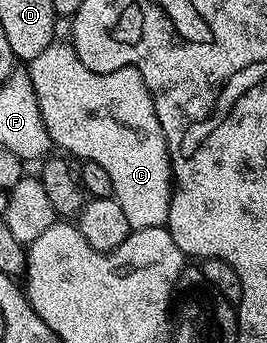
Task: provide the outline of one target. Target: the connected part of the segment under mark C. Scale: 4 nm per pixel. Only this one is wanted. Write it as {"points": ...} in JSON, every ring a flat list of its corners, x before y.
{"points":[[63,17,56,18,55,38,29,63,33,93,37,93,37,105,51,142,56,148,68,151,63,152,68,156,76,155,79,161,96,162,109,173,113,198,117,205,121,205,132,231,164,226,169,217,173,180,169,149,161,121,157,121,153,97,135,67,122,67,109,73,90,71,77,57,70,37,70,22]]}

